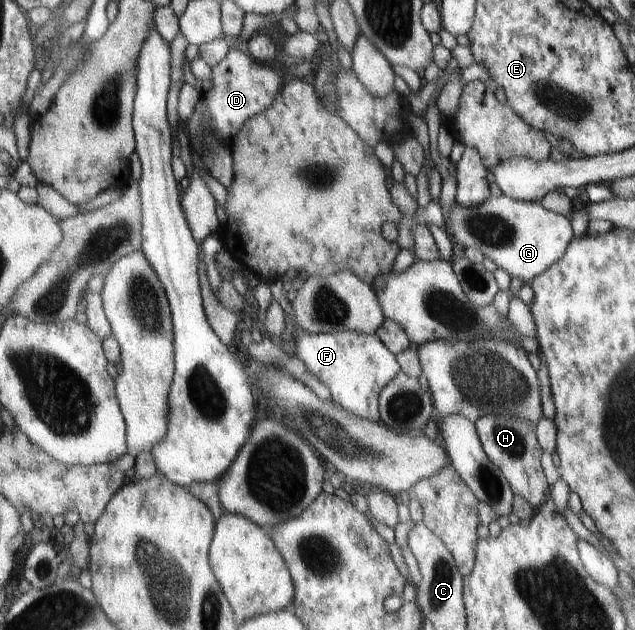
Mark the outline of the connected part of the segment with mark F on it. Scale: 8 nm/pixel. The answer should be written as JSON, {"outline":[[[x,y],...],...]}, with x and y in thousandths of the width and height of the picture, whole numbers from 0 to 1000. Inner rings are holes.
{"outline":[[[469,519],[463,530],[466,563],[513,611],[521,633],[565,662],[598,670],[598,627],[633,589],[625,565],[591,530],[543,524],[523,530],[494,530]]]}

